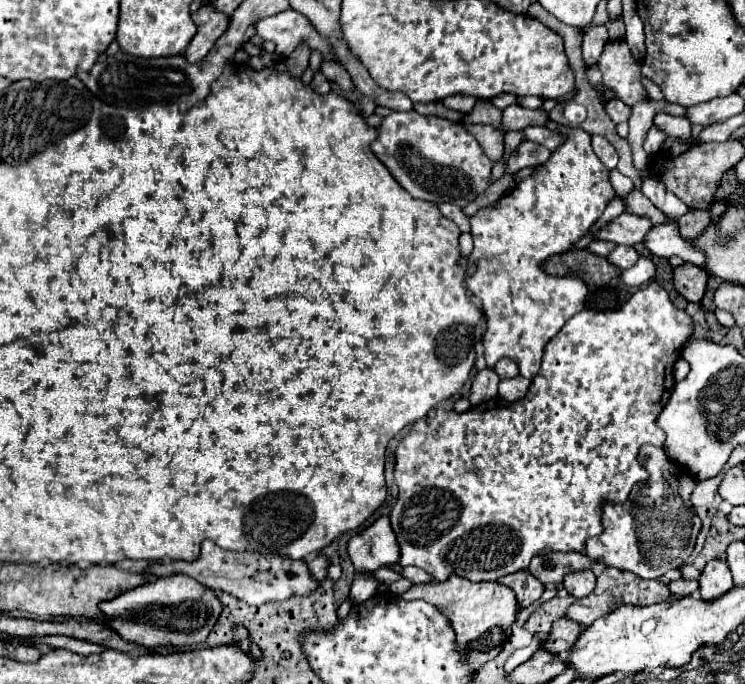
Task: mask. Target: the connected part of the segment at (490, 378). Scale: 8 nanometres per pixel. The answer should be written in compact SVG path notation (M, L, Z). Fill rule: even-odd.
M483 369L475 375L473 379L473 387L471 387L471 405L479 405L487 399L497 397L497 385L499 385L499 375L493 369Z

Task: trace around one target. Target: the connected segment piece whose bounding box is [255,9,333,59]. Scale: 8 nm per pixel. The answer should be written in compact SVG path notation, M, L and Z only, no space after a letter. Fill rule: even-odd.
M293 9L277 13L275 17L261 19L255 25L255 31L263 41L273 41L275 53L281 57L289 57L301 41L305 41L311 49L319 49L323 59L333 57L331 47L327 45L327 39L321 37L311 27L307 17L303 17L301 13L297 13Z

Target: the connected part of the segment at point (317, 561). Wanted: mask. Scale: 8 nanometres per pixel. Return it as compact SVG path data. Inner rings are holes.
M317 555L313 561L309 561L309 569L311 569L313 577L317 577L319 581L327 579L327 567L329 567L329 557L325 557L325 555Z

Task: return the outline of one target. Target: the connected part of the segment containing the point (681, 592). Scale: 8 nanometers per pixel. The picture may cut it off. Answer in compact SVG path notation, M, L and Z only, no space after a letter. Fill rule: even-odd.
M681 577L681 579L669 583L669 591L671 591L673 595L679 595L679 597L691 595L691 593L697 591L697 589L699 589L699 585L697 585L695 579L683 579L683 577Z

